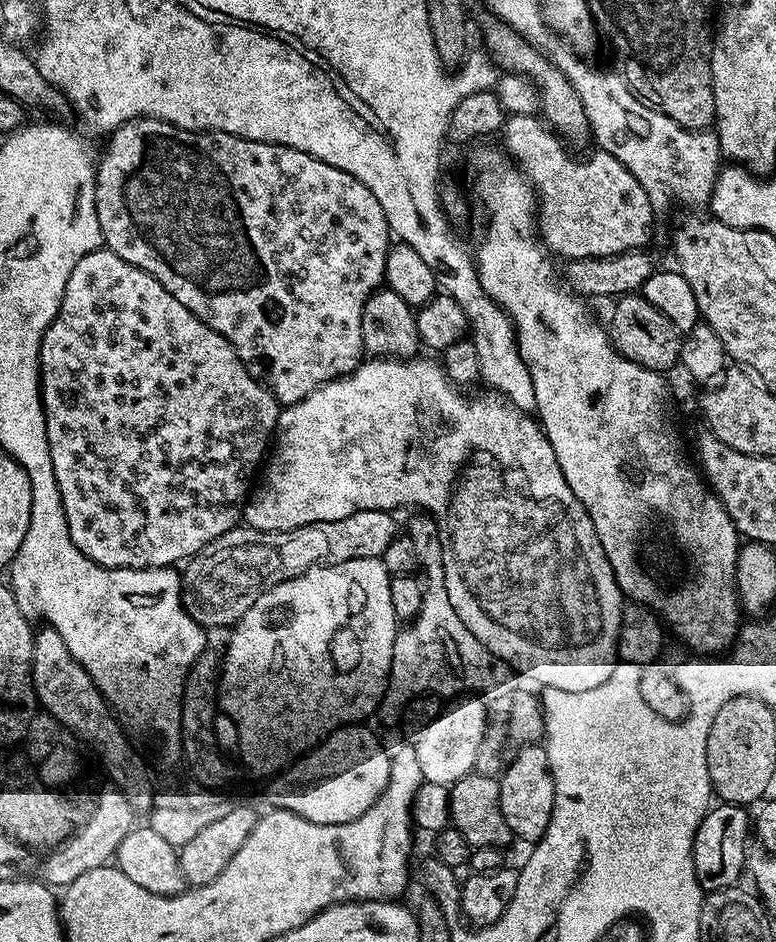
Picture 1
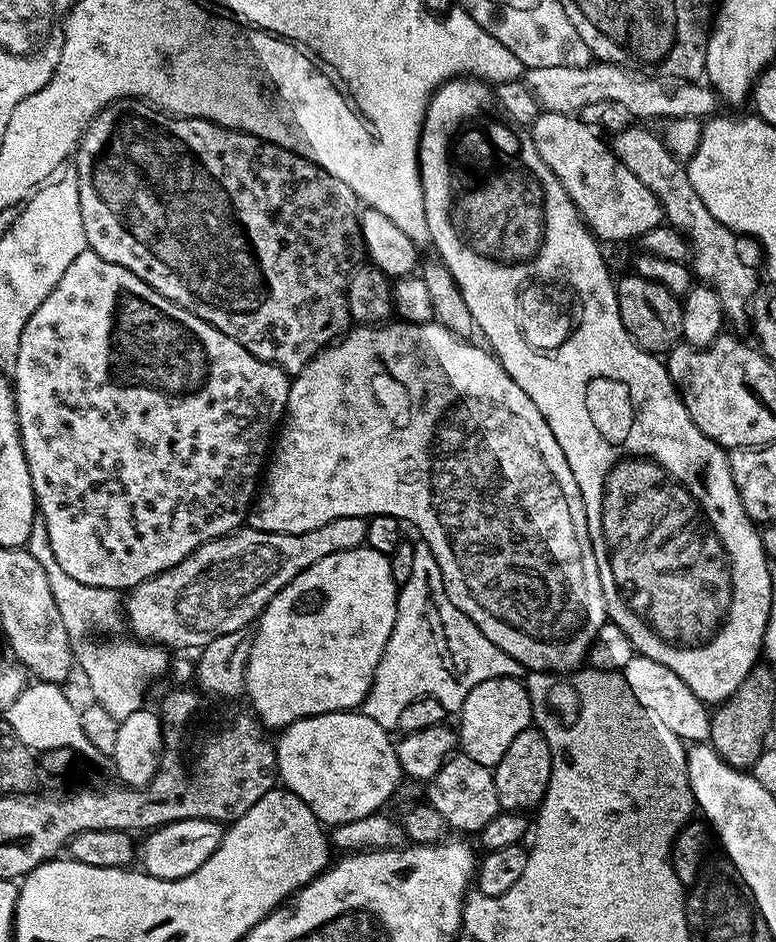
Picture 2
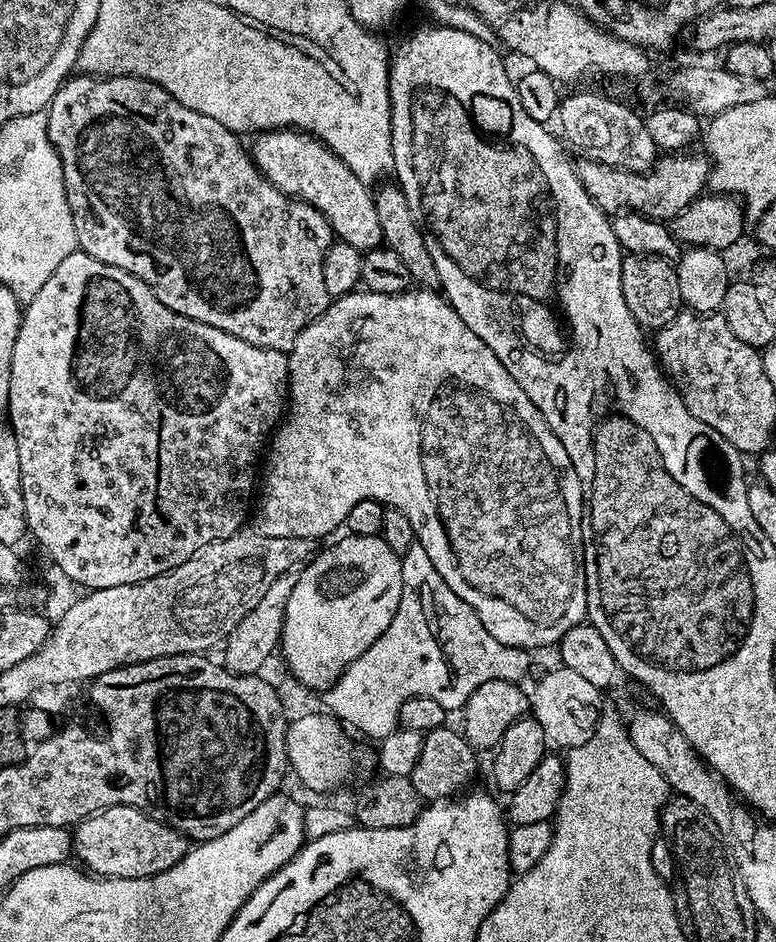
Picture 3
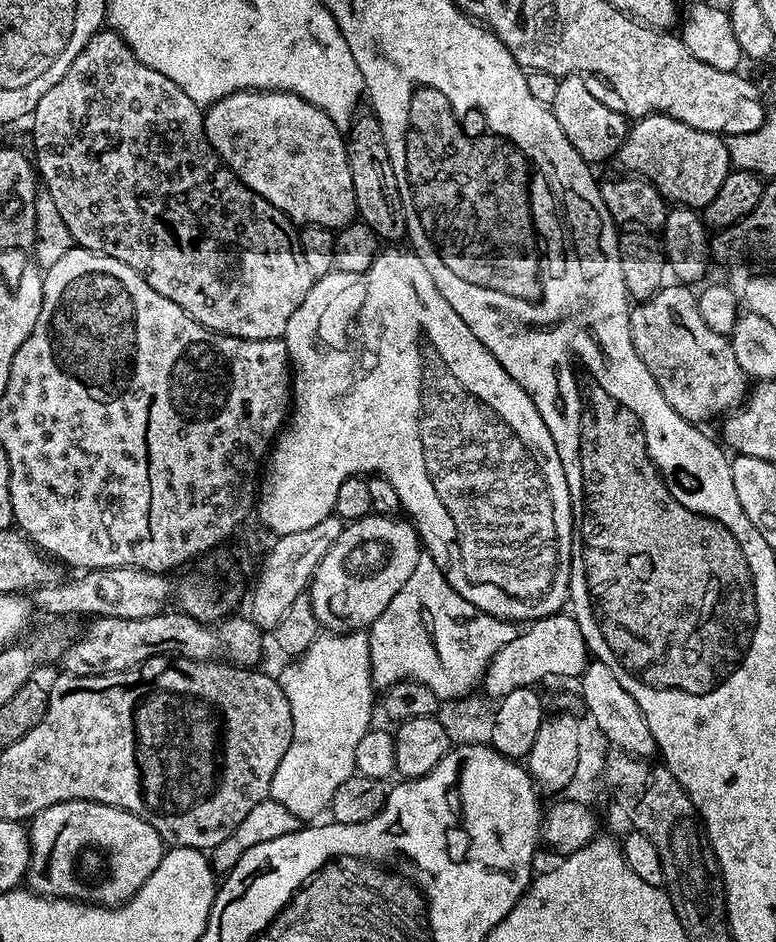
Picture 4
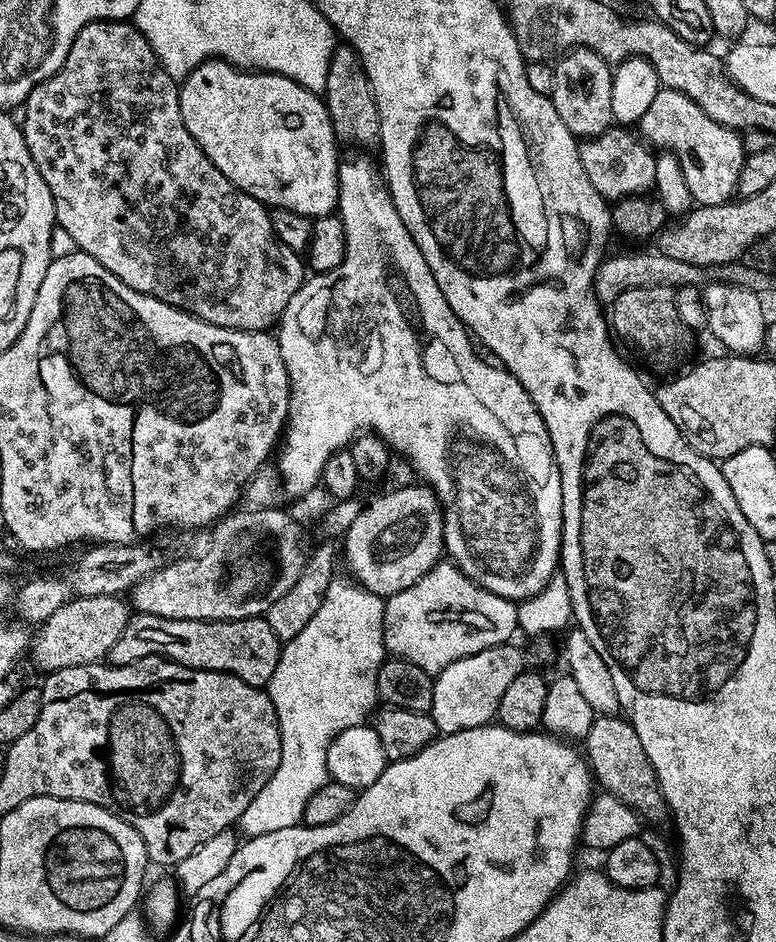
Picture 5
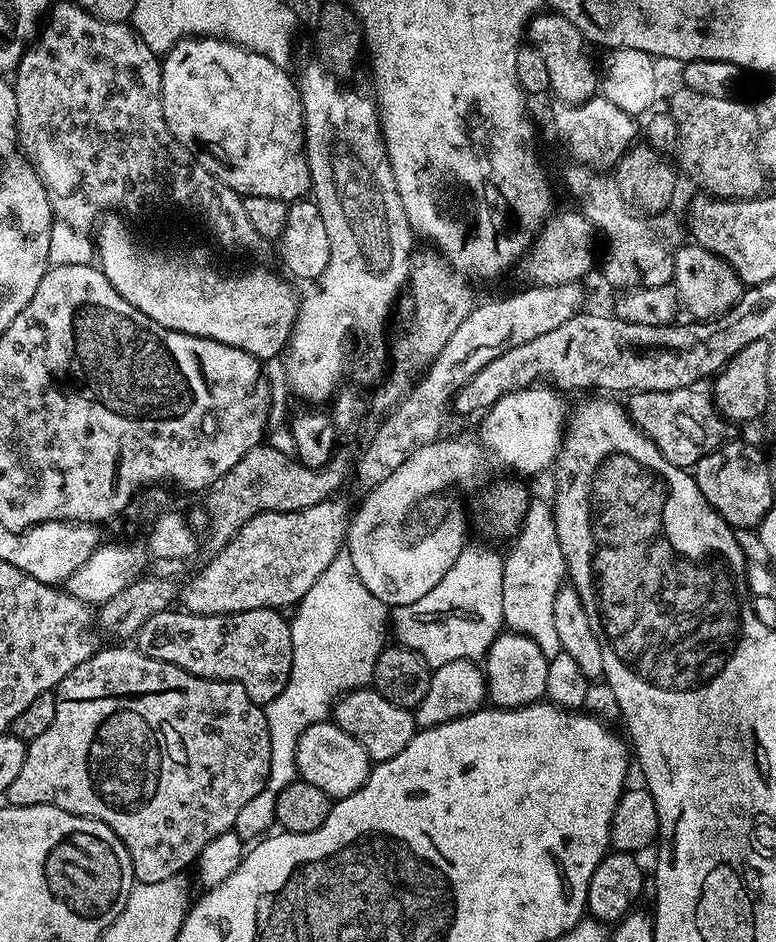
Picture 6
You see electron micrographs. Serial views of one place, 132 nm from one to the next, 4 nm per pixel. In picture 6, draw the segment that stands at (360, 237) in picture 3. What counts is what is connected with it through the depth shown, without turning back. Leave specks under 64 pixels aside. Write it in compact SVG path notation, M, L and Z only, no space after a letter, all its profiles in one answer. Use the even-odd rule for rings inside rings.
M189 38L179 40L176 45L163 57L160 69L162 70L162 108L164 117L170 126L170 130L181 142L191 146L198 153L202 166L210 170L226 186L240 193L241 196L265 196L266 198L278 198L279 200L294 201L303 200L309 195L312 178L308 169L308 154L306 151L304 135L304 107L300 101L300 89L297 81L292 80L284 73L281 65L270 62L257 52L249 52L248 49L232 44L228 40L214 40L211 38Z

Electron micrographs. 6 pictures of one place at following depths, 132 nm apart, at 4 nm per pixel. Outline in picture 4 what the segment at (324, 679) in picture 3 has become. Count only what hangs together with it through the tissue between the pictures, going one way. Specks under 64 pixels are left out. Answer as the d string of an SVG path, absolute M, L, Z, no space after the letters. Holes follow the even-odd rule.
M373 514L351 521L322 558L307 591L318 624L328 630L367 629L406 586L421 554L420 536L407 519Z

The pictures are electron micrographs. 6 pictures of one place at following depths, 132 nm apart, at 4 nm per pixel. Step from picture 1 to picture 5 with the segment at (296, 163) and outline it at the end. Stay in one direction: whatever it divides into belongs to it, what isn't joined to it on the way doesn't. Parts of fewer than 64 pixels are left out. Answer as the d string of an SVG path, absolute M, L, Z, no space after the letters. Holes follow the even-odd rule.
M92 20L82 26L70 46L70 54L66 54L66 62L62 62L60 69L49 80L43 80L41 84L34 86L34 90L30 90L28 99L22 105L22 111L24 141L34 158L34 166L38 166L46 186L50 186L50 194L56 207L57 225L66 230L70 238L74 238L79 251L102 262L102 266L106 266L110 274L122 278L122 282L126 282L130 290L138 290L142 294L158 298L183 312L191 312L198 319L214 326L237 328L243 332L262 332L271 329L279 321L290 298L294 298L294 294L305 282L305 261L301 253L290 250L290 246L286 246L286 242L282 242L278 234L274 234L274 226L268 217L269 209L250 194L236 188L234 182L226 178L226 174L216 169L214 162L210 162L196 139L188 133L180 113L180 89L177 81L162 67L156 51L148 45L147 38L137 30L135 23Z

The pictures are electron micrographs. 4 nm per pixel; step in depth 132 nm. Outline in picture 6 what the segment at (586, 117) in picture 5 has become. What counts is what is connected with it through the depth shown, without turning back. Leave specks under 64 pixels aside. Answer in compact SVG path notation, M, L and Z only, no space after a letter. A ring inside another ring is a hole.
M537 13L530 19L526 29L529 41L541 51L546 58L546 67L549 69L550 90L557 101L568 104L581 104L598 90L598 68L592 60L593 43L578 30L575 21L565 15Z

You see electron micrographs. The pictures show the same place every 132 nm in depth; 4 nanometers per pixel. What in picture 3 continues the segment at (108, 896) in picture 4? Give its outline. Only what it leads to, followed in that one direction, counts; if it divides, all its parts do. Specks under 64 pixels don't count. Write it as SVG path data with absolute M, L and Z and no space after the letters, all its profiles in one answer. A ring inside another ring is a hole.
M130 806L101 808L84 817L74 828L74 856L81 860L89 873L114 878L142 878L156 876L174 866L190 847L188 837L161 820L147 816L142 810Z

